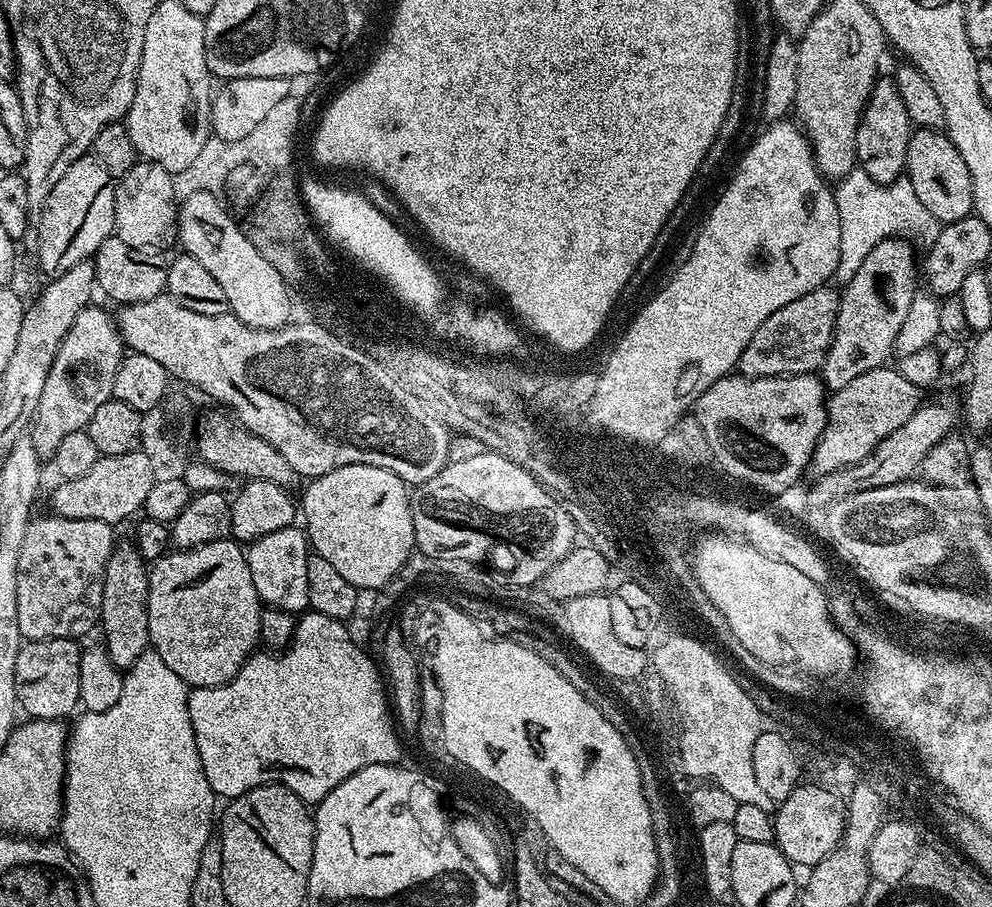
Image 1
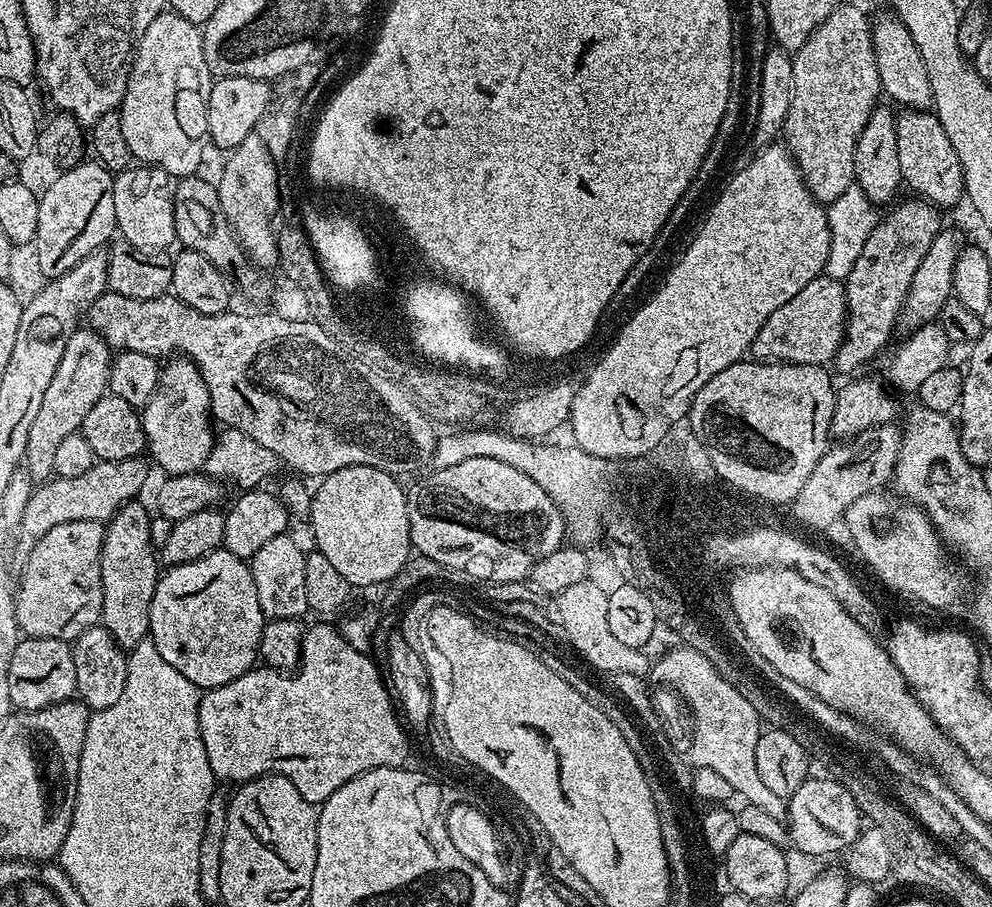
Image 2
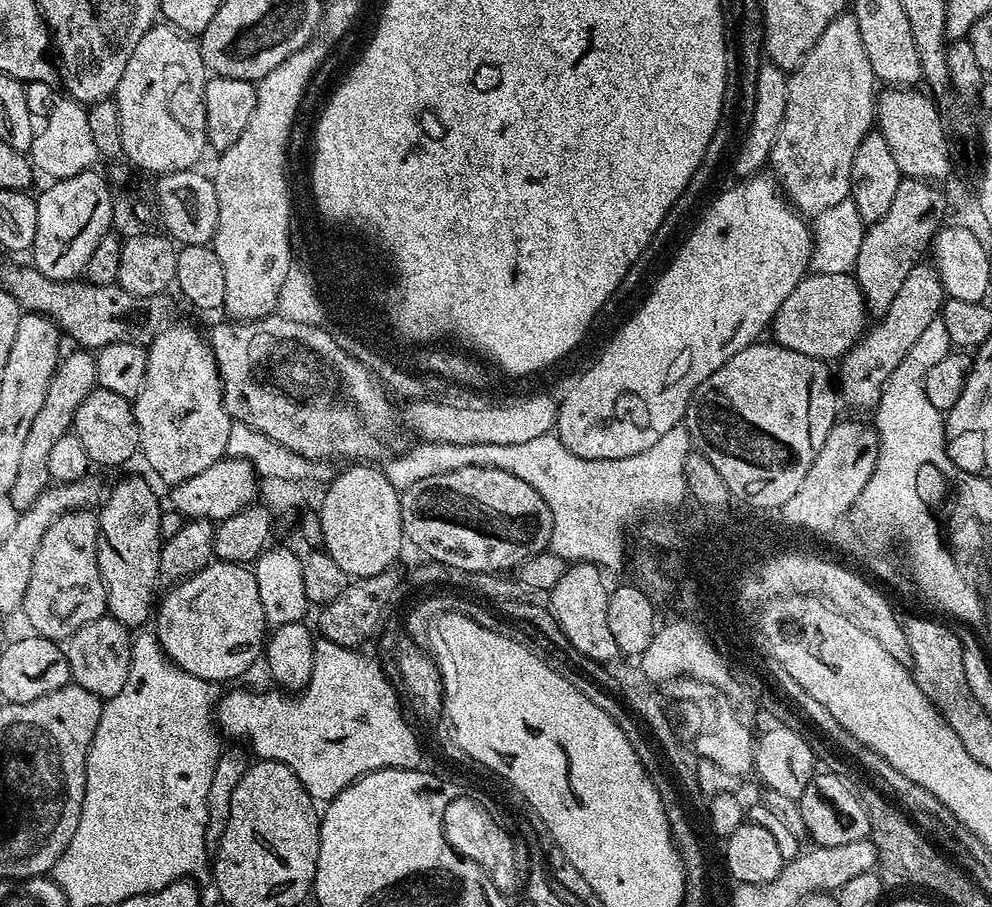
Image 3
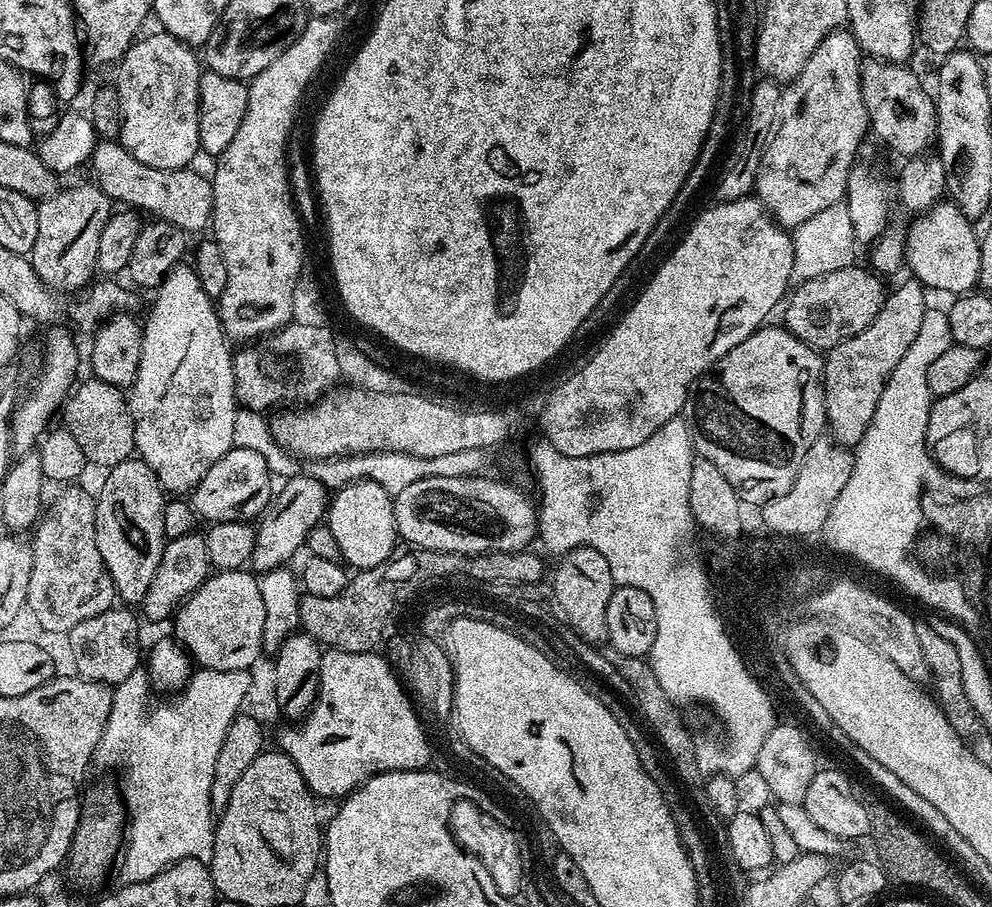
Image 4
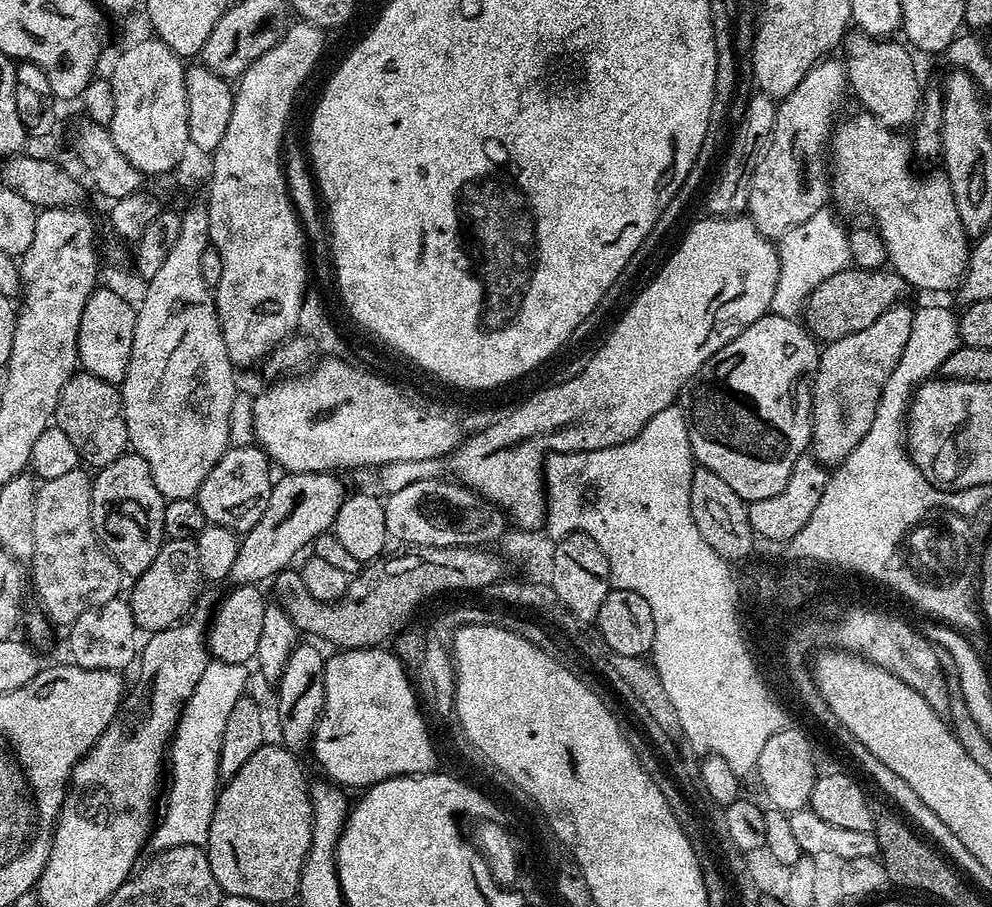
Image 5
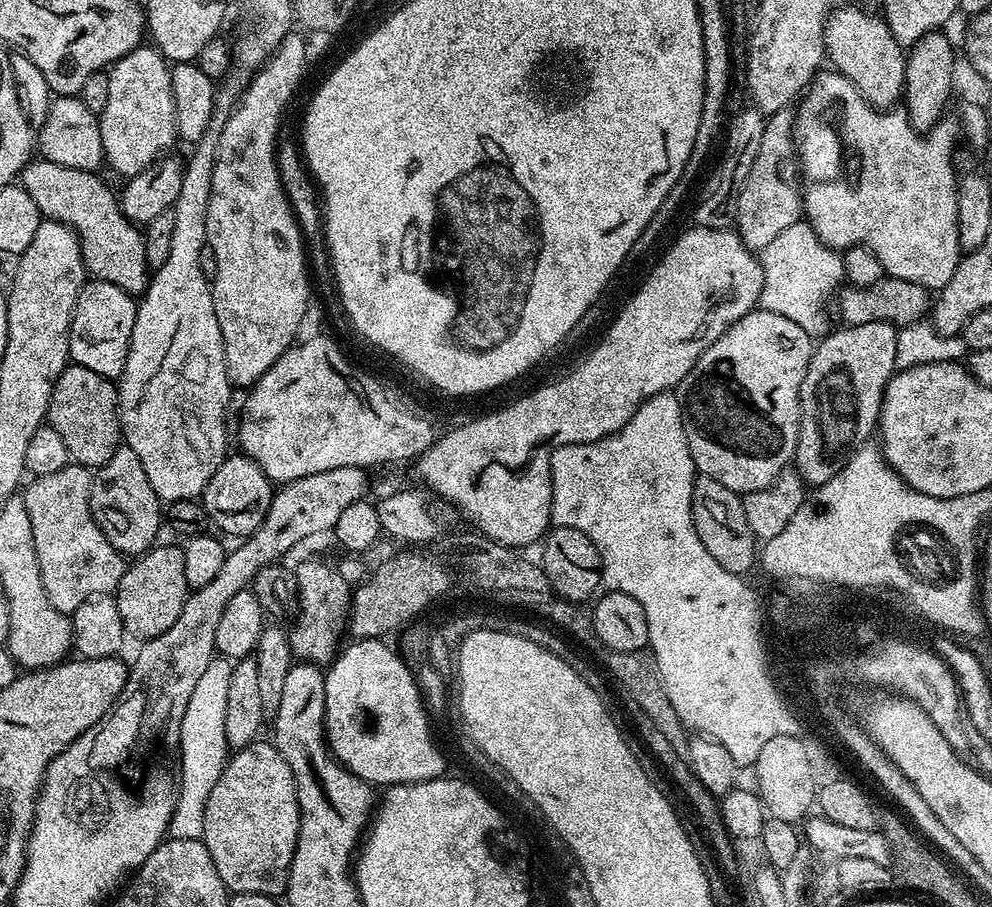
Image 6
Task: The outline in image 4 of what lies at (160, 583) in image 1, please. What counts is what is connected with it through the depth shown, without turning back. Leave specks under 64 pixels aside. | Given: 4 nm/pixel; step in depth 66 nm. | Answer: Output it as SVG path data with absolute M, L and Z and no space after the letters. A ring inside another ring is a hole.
M217 571L209 575L201 588L176 609L175 620L175 639L184 645L188 655L201 668L246 672L264 652L262 630L266 610L259 579L251 571Z

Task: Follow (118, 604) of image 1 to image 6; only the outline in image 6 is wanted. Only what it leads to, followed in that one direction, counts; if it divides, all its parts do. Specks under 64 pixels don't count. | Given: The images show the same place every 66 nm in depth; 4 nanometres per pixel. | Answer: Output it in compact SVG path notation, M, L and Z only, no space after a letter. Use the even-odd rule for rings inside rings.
M121 446L105 464L95 469L88 484L88 501L92 517L98 522L102 534L106 534L110 546L117 548L126 558L142 556L157 543L160 522L162 526L162 501L154 494L154 486L150 486L150 478L146 478L146 470L142 470L142 462L138 462L138 454L134 454L134 450Z

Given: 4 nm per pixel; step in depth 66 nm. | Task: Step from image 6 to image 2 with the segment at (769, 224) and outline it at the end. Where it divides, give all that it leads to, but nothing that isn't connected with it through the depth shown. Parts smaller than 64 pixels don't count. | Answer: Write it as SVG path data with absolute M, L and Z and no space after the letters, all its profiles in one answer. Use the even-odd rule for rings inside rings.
M841 2L810 34L810 38L795 49L792 56L794 66L794 98L790 98L790 114L786 114L786 122L782 133L786 147L792 153L800 177L810 190L810 194L821 204L827 206L834 202L834 198L846 194L848 188L853 187L854 150L858 146L858 138L866 126L872 111L878 107L882 89L878 78L878 66L874 58L874 42L872 41L872 20L856 4Z

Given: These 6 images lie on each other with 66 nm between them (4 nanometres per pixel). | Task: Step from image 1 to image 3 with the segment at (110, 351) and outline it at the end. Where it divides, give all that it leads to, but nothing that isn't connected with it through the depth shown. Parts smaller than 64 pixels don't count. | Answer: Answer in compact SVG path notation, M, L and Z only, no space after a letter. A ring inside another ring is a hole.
M72 350L56 365L56 373L52 375L50 386L46 390L46 402L42 402L42 410L26 433L26 439L22 445L22 459L18 461L18 474L14 477L14 486L10 486L7 503L16 507L17 513L25 512L30 506L34 506L38 494L42 494L50 486L50 453L58 438L69 435L72 432L74 414L78 406L92 393L96 383L96 358L88 350Z

